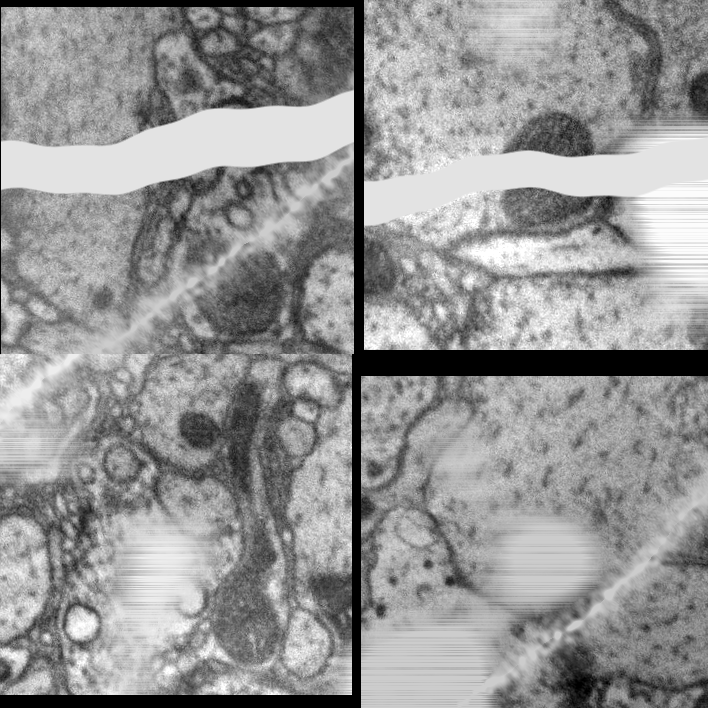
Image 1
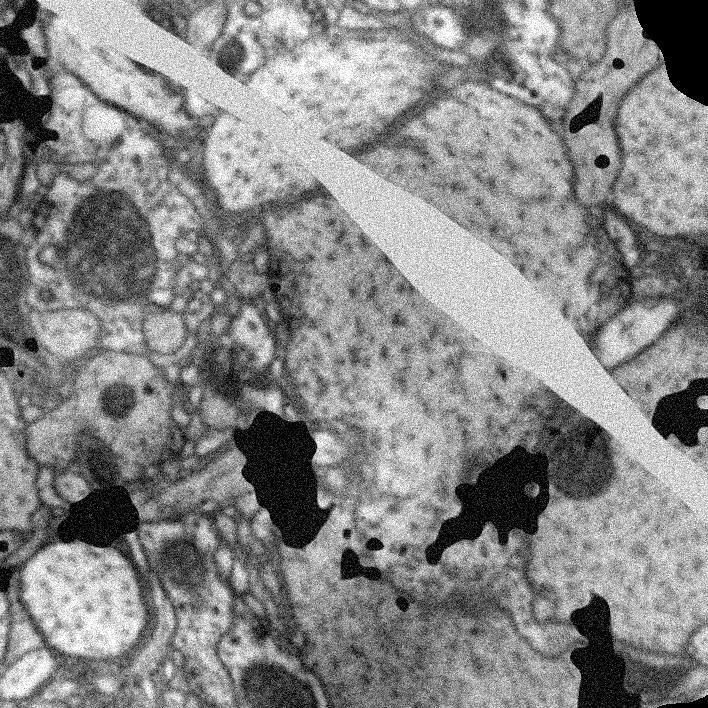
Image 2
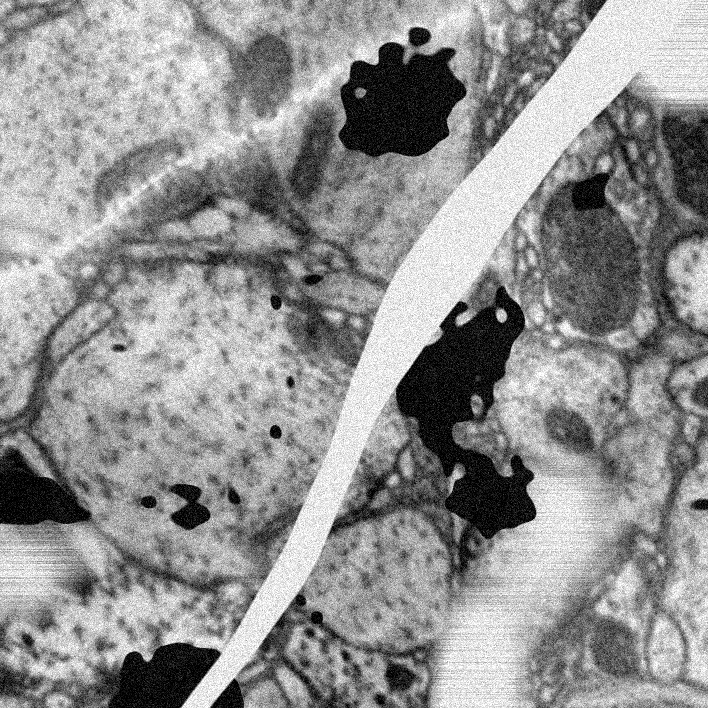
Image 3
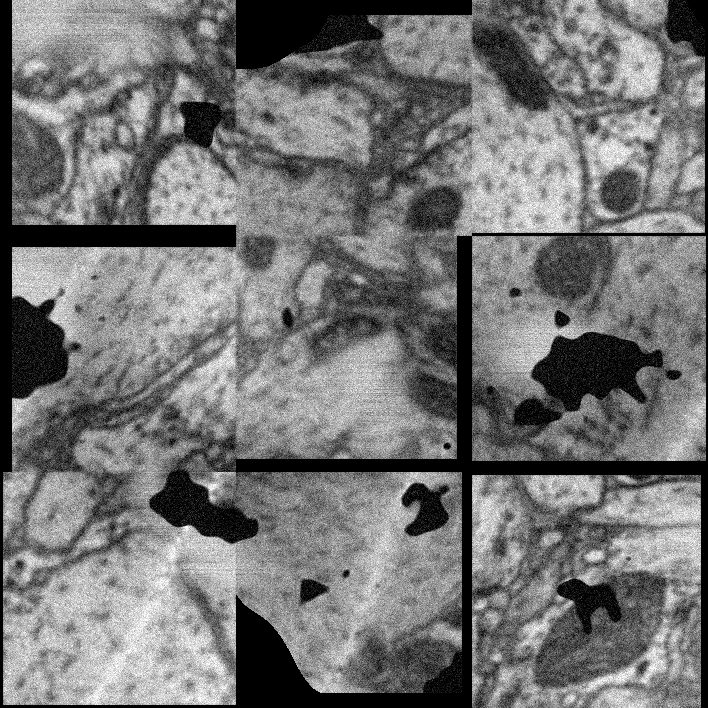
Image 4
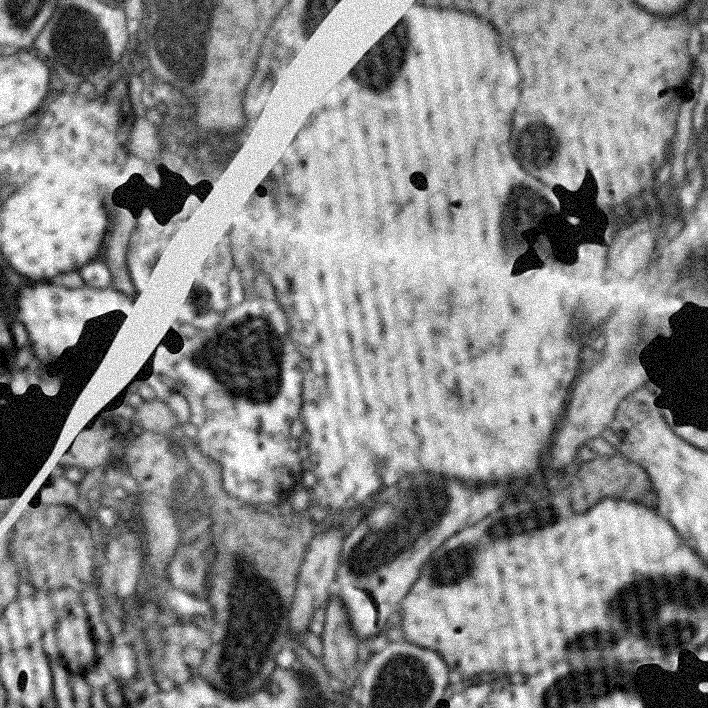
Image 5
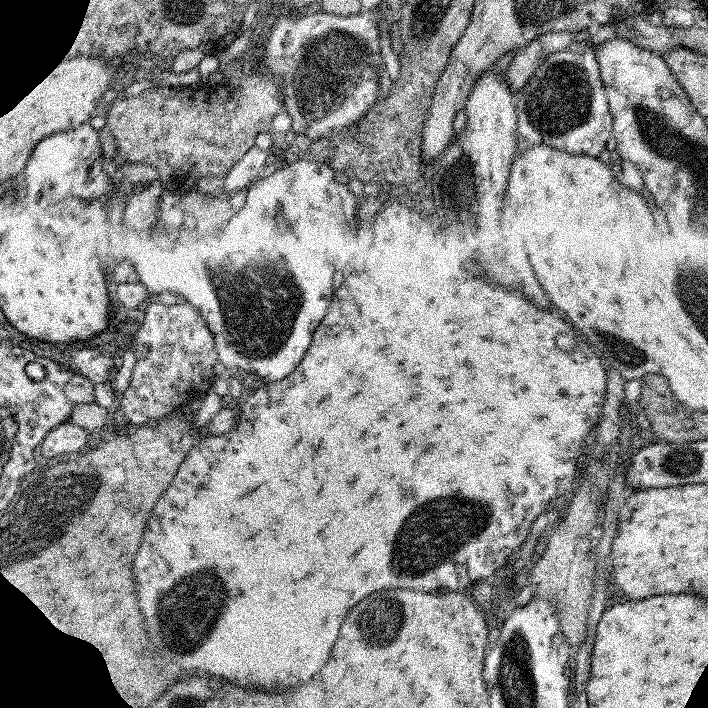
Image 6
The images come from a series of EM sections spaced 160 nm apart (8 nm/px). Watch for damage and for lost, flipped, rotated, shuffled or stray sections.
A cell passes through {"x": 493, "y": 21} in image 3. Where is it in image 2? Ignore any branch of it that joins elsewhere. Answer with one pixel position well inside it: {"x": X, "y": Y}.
{"x": 273, "y": 693}

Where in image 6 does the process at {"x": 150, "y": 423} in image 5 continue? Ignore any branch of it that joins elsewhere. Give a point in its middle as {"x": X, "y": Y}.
{"x": 211, "y": 212}

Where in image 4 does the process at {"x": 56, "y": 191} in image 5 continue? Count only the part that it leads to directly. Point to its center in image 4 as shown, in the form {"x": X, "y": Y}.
{"x": 194, "y": 205}

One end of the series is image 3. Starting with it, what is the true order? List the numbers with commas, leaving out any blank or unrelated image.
3, 1, 2, 4, 6, 5

